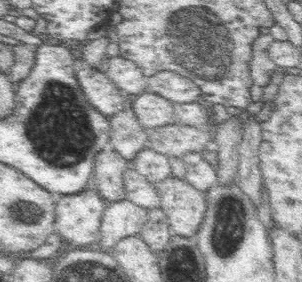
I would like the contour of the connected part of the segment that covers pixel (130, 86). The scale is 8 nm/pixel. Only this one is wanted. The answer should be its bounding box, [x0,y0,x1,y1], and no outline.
[102,56,149,94]

